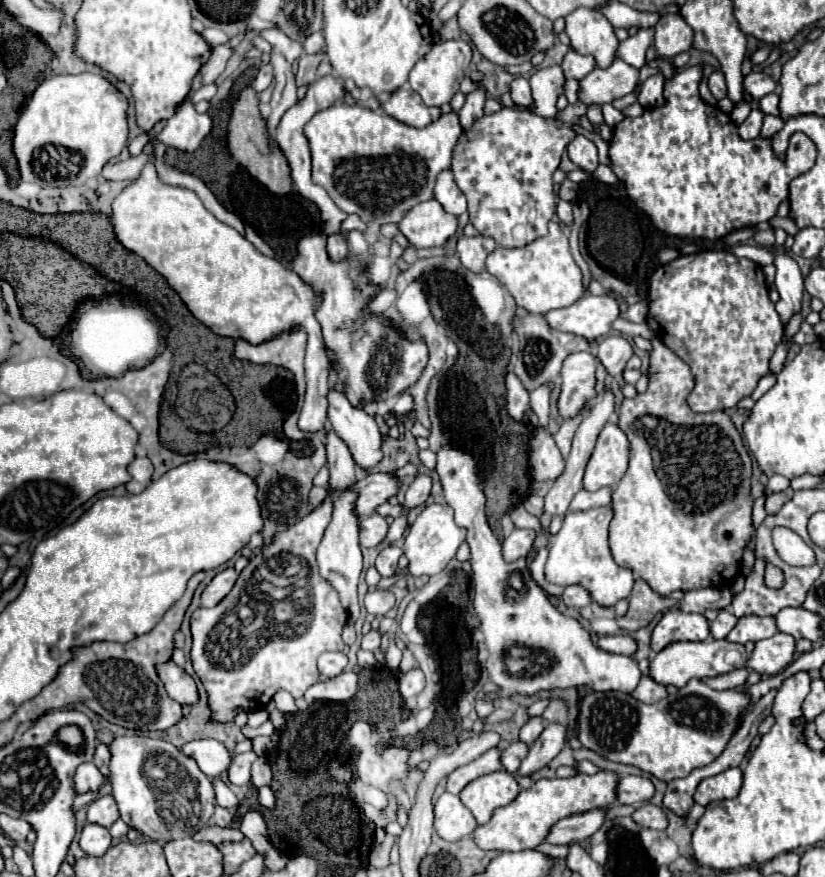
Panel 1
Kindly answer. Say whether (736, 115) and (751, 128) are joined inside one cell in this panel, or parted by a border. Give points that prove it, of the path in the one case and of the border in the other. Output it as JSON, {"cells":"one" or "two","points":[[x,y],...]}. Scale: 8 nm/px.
{"cells":"two","points":[[738,125],[747,119],[747,116],[751,114],[754,107]]}

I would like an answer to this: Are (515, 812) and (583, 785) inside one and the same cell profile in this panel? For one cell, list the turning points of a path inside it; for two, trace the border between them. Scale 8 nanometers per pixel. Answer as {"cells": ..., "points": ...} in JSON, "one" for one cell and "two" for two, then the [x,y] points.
{"cells":"one","points":[[553,801]]}

